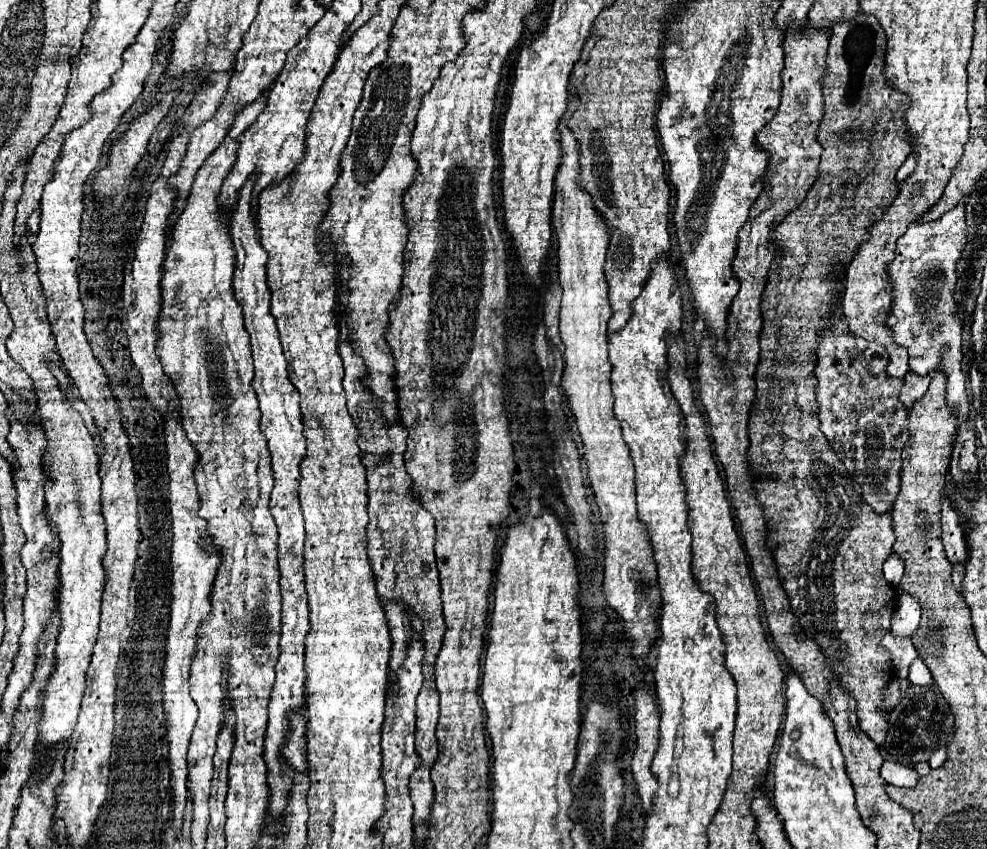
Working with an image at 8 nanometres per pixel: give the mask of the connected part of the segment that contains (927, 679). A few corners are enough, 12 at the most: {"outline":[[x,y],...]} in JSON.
{"outline":[[921,659],[909,667],[913,685],[931,685],[933,677]]}

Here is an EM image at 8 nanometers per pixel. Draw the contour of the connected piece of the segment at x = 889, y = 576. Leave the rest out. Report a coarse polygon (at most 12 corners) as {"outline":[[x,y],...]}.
{"outline":[[893,553],[883,563],[883,575],[891,585],[903,577],[903,559]]}

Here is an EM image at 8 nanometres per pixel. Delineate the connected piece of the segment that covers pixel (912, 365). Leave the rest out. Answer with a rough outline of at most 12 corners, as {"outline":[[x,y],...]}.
{"outline":[[965,205],[913,221],[887,275],[909,371],[943,367],[969,415],[955,315]]}

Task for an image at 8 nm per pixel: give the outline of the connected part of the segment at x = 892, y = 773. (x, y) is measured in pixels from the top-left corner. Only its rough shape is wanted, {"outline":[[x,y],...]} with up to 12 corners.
{"outline":[[883,763],[881,777],[895,787],[915,787],[917,771]]}

